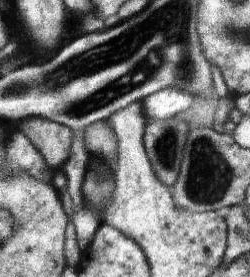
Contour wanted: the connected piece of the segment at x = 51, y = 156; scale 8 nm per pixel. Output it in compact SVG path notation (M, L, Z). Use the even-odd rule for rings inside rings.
M44 117L24 119L18 124L18 130L30 139L51 169L58 170L69 159L73 132L66 125Z

